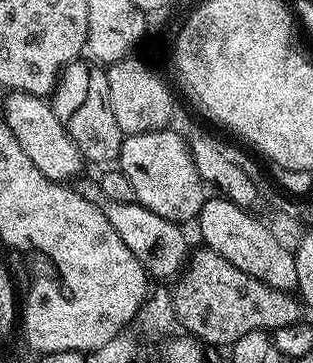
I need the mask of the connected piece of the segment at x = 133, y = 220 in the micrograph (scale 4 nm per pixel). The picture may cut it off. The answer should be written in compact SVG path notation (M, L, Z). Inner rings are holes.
M96 178L80 179L76 180L78 183L75 183L75 190L96 205L103 217L107 217L107 221L111 221L111 226L115 228L115 233L119 233L123 245L127 245L127 249L135 253L137 260L145 266L146 272L154 280L172 280L182 270L187 259L187 250L185 251L185 235L181 232L184 230L178 224L159 217L159 213L151 213L151 209L147 209L142 203L111 201L111 197L103 197L103 189Z

